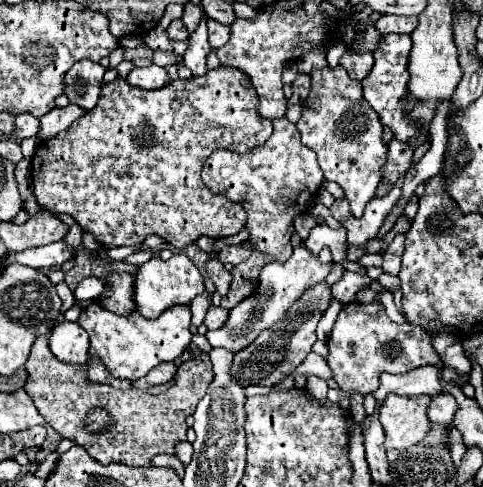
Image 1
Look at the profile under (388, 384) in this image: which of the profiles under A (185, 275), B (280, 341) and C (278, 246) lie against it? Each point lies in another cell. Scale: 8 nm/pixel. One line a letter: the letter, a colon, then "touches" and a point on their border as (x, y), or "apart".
A: apart
B: apart
C: apart

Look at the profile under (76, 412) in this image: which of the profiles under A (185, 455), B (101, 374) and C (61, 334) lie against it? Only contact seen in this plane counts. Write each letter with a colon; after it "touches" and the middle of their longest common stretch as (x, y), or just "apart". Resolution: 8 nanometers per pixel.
A: touches (176, 445)
B: touches (104, 383)
C: touches (57, 358)

